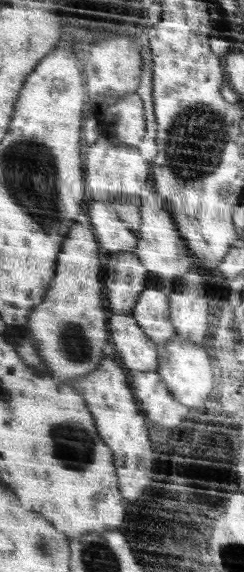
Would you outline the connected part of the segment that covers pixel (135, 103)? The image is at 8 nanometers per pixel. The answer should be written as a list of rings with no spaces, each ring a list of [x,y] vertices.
[[[138,93],[117,99],[111,106],[111,118],[114,120],[119,140],[131,146],[139,146],[147,134],[145,121],[145,102]]]

